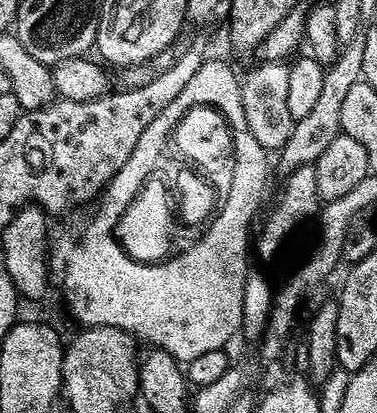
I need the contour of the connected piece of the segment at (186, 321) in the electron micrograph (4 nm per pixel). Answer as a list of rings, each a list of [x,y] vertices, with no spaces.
[[[202,60],[199,71],[195,71],[194,77],[183,86],[183,91],[179,91],[179,95],[175,95],[174,101],[167,103],[165,110],[159,115],[155,115],[155,119],[151,119],[147,131],[143,131],[143,135],[139,135],[139,140],[135,142],[135,148],[127,158],[127,163],[123,163],[123,167],[119,167],[119,171],[115,171],[115,175],[109,180],[103,193],[105,202],[96,210],[96,214],[101,216],[101,221],[109,221],[109,225],[114,225],[120,208],[124,206],[124,203],[130,202],[132,191],[138,190],[142,183],[141,177],[145,177],[145,173],[153,166],[157,152],[161,150],[161,141],[165,141],[165,133],[169,130],[169,121],[177,118],[183,109],[195,101],[206,101],[208,105],[224,109],[228,114],[228,120],[233,121],[233,130],[237,133],[237,177],[230,185],[233,189],[233,197],[229,197],[229,210],[222,215],[221,221],[213,218],[215,221],[213,234],[205,237],[205,241],[197,241],[193,245],[193,253],[187,253],[186,257],[181,257],[181,261],[173,261],[173,265],[165,265],[162,269],[141,269],[141,314],[148,319],[147,323],[152,338],[157,338],[156,342],[160,348],[167,350],[178,363],[188,363],[191,359],[195,359],[207,351],[225,349],[228,346],[228,341],[233,336],[238,336],[243,319],[245,276],[251,269],[249,266],[249,253],[251,257],[249,228],[252,227],[253,220],[255,220],[254,225],[258,220],[259,214],[262,212],[261,204],[265,201],[265,192],[269,189],[271,153],[257,142],[255,135],[251,135],[251,127],[247,127],[247,115],[243,115],[241,81],[233,74],[233,69],[227,62]]]

